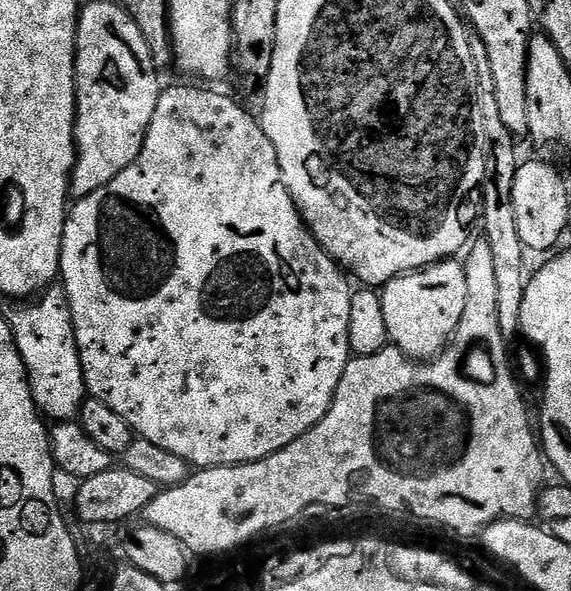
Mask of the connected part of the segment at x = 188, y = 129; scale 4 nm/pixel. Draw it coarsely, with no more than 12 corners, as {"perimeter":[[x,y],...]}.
{"perimeter":[[165,87],[64,219],[87,395],[196,470],[330,410],[340,265]]}

